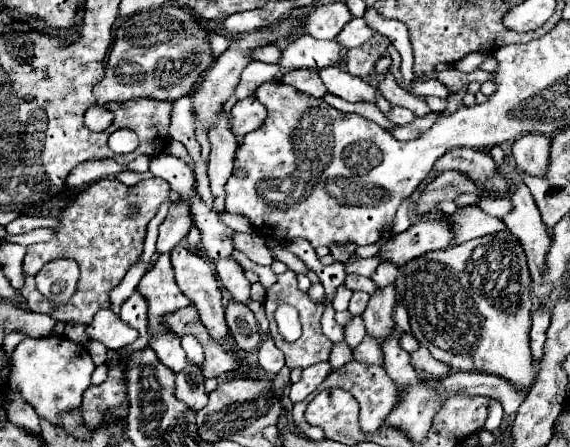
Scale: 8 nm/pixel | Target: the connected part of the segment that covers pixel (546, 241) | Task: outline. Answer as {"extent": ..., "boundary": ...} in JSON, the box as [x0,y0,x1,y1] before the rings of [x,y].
{"extent":[501,182,551,298],"boundary":[[[515,182],[511,186],[509,200],[513,204],[513,210],[501,220],[507,230],[521,242],[533,278],[533,292],[537,294],[537,298],[543,298],[547,296],[547,292],[551,292],[551,288],[541,286],[539,280],[543,270],[543,258],[547,254],[547,248],[551,246],[551,234],[547,232],[547,228],[543,228],[539,210],[535,208],[535,200],[523,182]]]}

